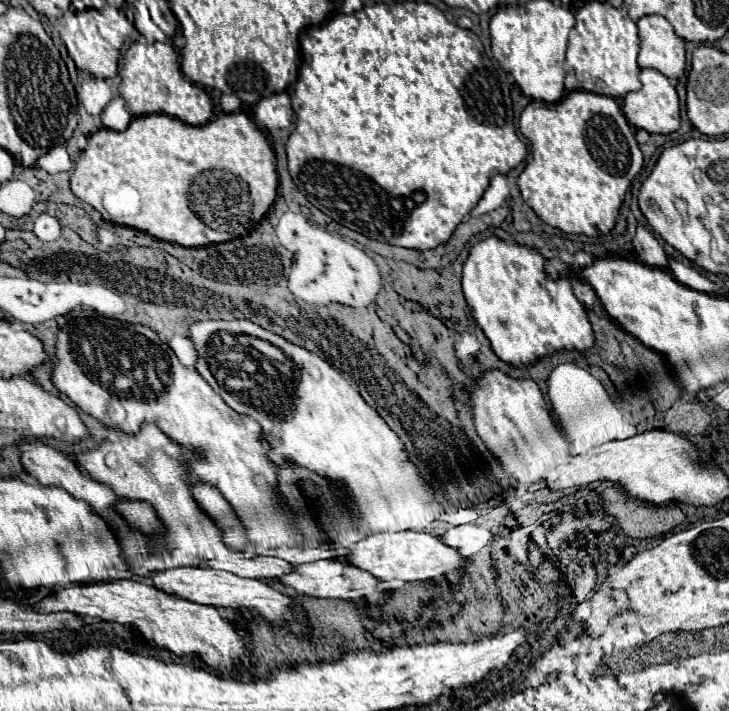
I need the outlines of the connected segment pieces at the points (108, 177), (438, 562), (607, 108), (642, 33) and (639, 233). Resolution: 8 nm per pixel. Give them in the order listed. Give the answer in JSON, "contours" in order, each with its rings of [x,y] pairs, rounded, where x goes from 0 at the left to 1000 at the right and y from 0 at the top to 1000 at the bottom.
{"contours":[[[[210,159],[185,165],[171,184],[136,181],[103,226],[97,269],[128,288],[144,311],[191,322],[213,336],[251,347],[309,342],[344,328],[380,277],[377,218],[361,181],[336,159],[303,159],[289,173],[265,179],[235,162]]],[[[547,747],[547,750],[517,750],[506,752],[498,761],[479,767],[476,789],[520,817],[597,817],[597,820],[627,820],[632,814],[632,800],[638,797],[638,786],[627,778],[627,772],[613,769],[599,752],[572,750],[572,747]]],[[[783,128],[764,145],[728,142],[715,159],[712,181],[726,195],[731,218],[731,226],[720,232],[709,252],[720,286],[750,316],[764,319],[772,328],[797,328],[808,333],[835,328],[849,302],[857,269],[882,235],[882,218],[871,198],[871,184],[860,173],[846,142],[808,128]]],[[[885,21],[874,30],[879,72],[877,94],[896,94],[918,111],[929,111],[940,100],[940,58],[926,49],[923,35],[907,21]]],[[[874,319],[866,342],[874,353],[877,367],[882,367],[893,376],[907,376],[907,378],[915,376],[915,361],[912,361],[909,347],[904,345],[904,339],[885,319]]]]}

